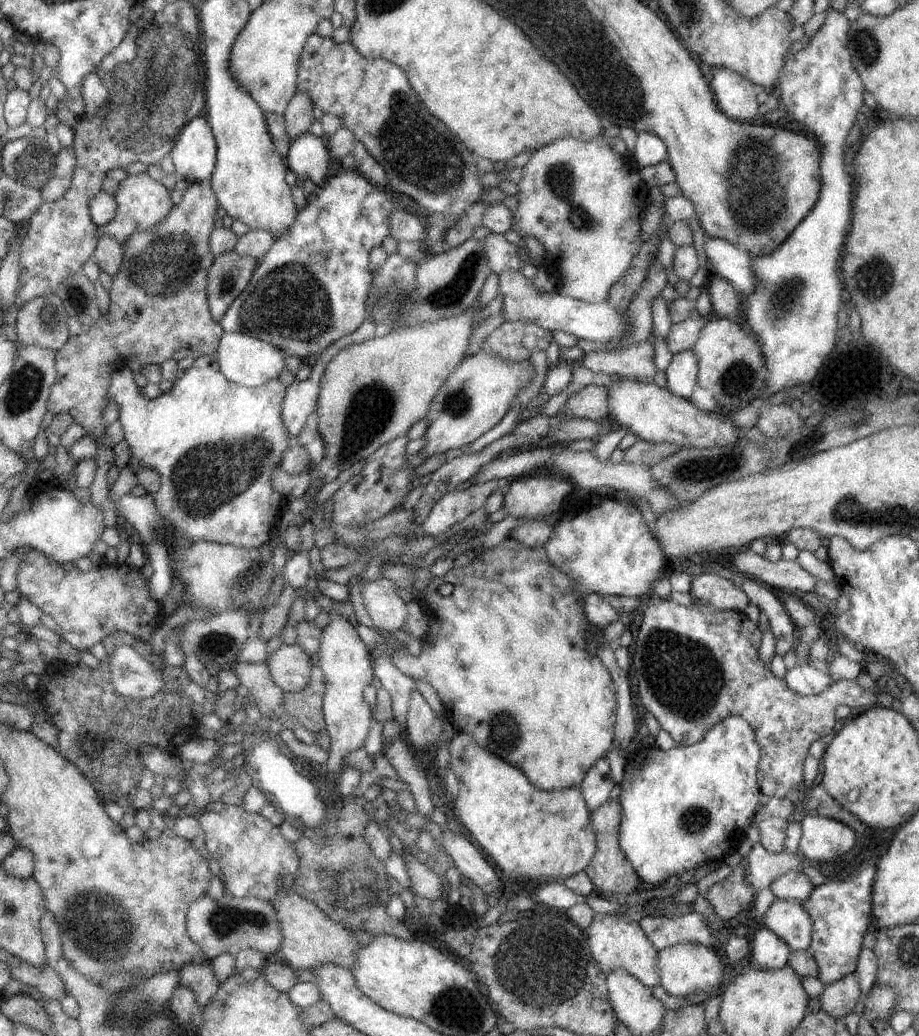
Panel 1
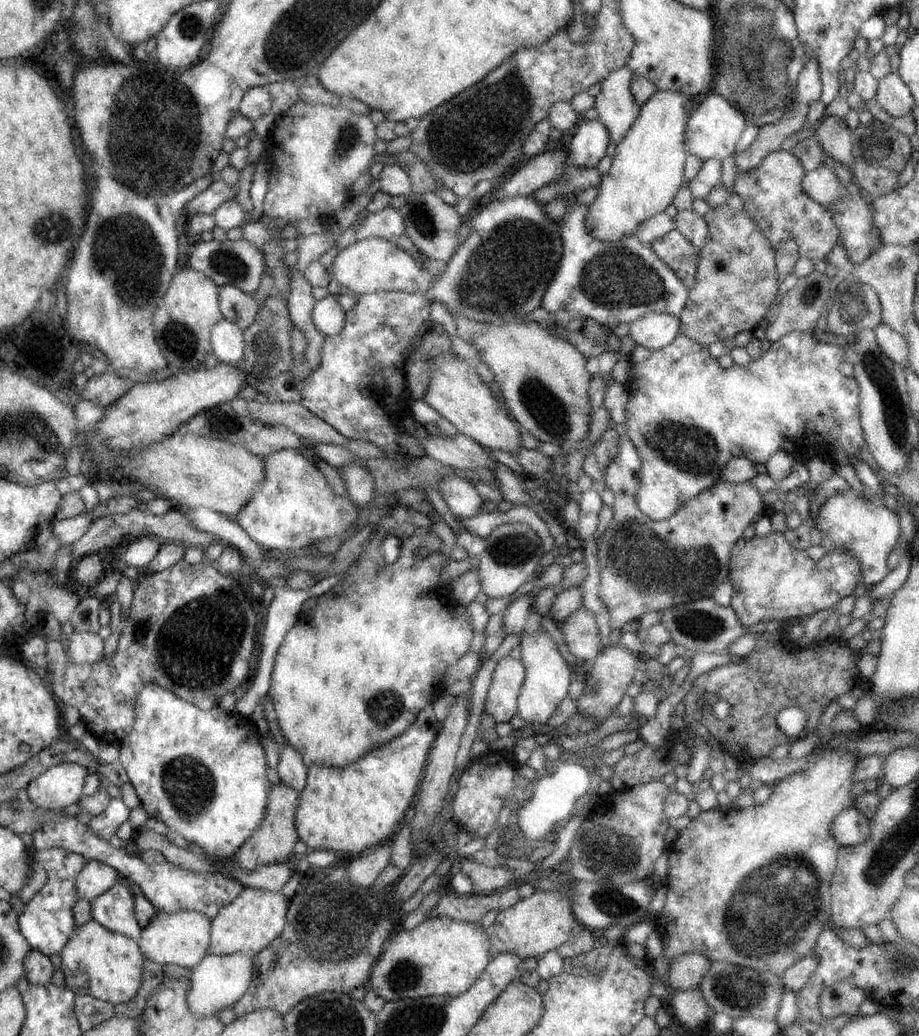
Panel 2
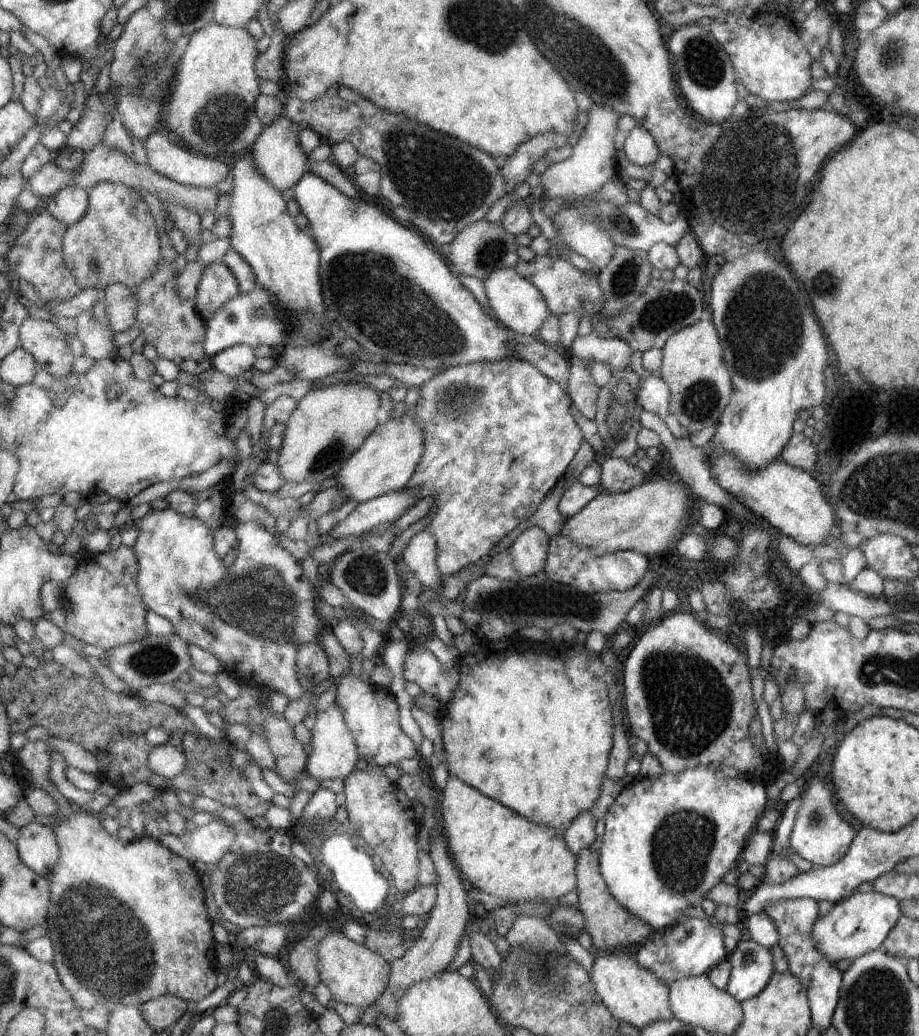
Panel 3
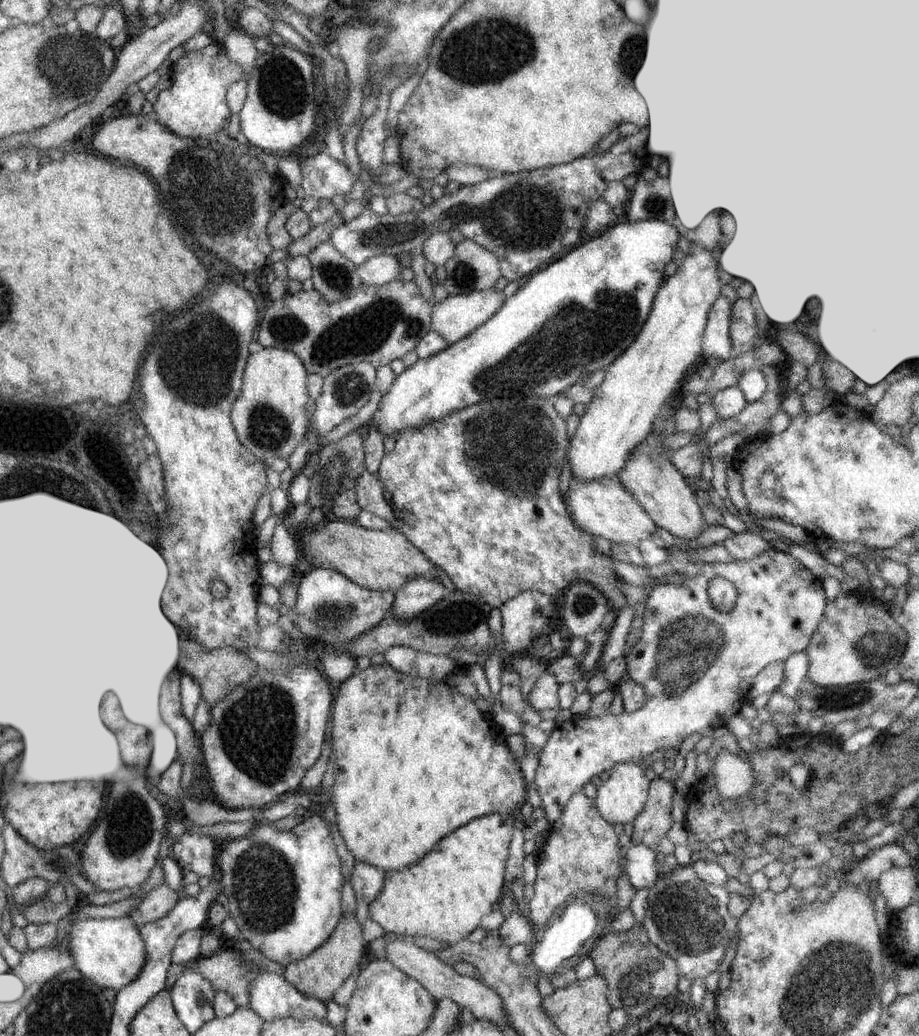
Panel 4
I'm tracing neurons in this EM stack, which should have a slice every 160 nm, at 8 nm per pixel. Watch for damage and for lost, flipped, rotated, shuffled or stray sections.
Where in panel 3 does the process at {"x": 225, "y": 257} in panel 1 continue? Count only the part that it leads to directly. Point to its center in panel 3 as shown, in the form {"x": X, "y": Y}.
{"x": 219, "y": 286}

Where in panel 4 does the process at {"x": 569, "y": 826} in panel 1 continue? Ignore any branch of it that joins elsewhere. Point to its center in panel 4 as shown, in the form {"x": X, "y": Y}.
{"x": 443, "y": 896}

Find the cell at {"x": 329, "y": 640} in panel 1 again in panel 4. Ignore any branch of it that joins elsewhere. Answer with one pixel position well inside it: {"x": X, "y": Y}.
{"x": 619, "y": 798}

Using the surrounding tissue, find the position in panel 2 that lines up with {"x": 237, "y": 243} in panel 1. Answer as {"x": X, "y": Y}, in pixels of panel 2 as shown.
{"x": 664, "y": 214}

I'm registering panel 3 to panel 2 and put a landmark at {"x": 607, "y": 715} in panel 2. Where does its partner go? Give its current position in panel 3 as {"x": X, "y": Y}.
{"x": 274, "y": 746}

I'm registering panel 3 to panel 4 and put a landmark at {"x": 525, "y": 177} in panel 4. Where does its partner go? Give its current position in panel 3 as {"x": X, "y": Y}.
{"x": 439, "y": 148}

